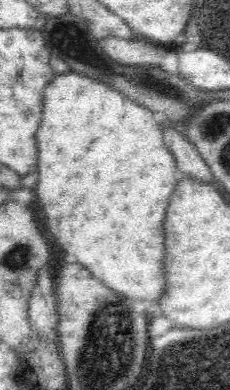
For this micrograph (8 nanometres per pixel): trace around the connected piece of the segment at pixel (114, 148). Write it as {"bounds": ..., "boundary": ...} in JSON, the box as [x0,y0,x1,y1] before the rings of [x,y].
{"bounds":[35,72,179,306],"boundary":[[[73,72],[58,75],[47,86],[43,101],[45,101],[45,110],[43,110],[43,118],[37,132],[39,162],[35,196],[41,202],[47,219],[48,231],[53,234],[55,244],[60,249],[63,249],[65,253],[73,254],[77,258],[76,262],[89,271],[95,279],[105,284],[105,287],[115,290],[117,294],[120,294],[124,298],[143,300],[143,302],[159,306],[168,292],[165,264],[165,258],[167,258],[165,238],[167,238],[167,235],[165,235],[163,220],[165,220],[165,212],[167,212],[167,206],[169,206],[169,196],[173,194],[173,188],[178,183],[179,176],[175,172],[177,170],[175,157],[171,154],[169,147],[164,145],[163,134],[159,130],[161,126],[159,126],[159,122],[155,122],[153,111],[135,104],[133,100],[129,100],[129,97],[121,94],[121,92],[111,88],[111,86],[104,82],[99,82],[88,76]]]}

